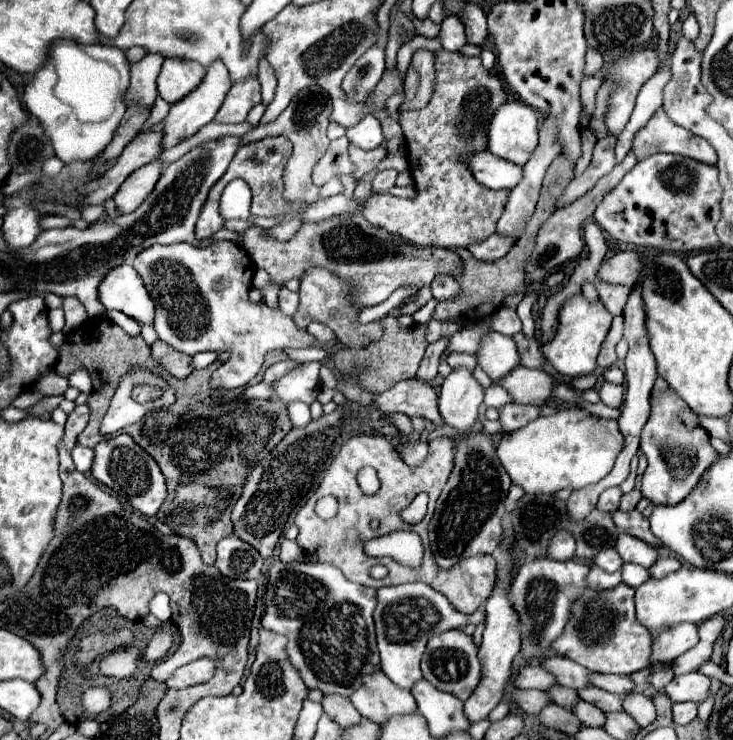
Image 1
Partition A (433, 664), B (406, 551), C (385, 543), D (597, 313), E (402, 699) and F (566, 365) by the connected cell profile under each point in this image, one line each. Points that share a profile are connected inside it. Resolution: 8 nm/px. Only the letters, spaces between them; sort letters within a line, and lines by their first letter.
A
B C
D F
E

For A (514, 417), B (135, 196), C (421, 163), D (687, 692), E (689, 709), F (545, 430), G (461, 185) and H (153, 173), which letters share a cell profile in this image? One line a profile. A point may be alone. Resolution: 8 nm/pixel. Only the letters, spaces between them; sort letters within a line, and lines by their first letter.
A
B H
C G
D
E
F

